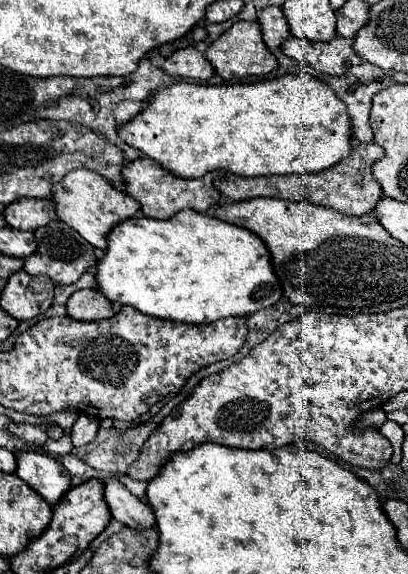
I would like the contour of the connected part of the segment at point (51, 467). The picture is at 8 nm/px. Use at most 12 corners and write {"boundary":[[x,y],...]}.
{"boundary":[[22,451],[16,475],[50,505],[70,489],[64,465]]}

